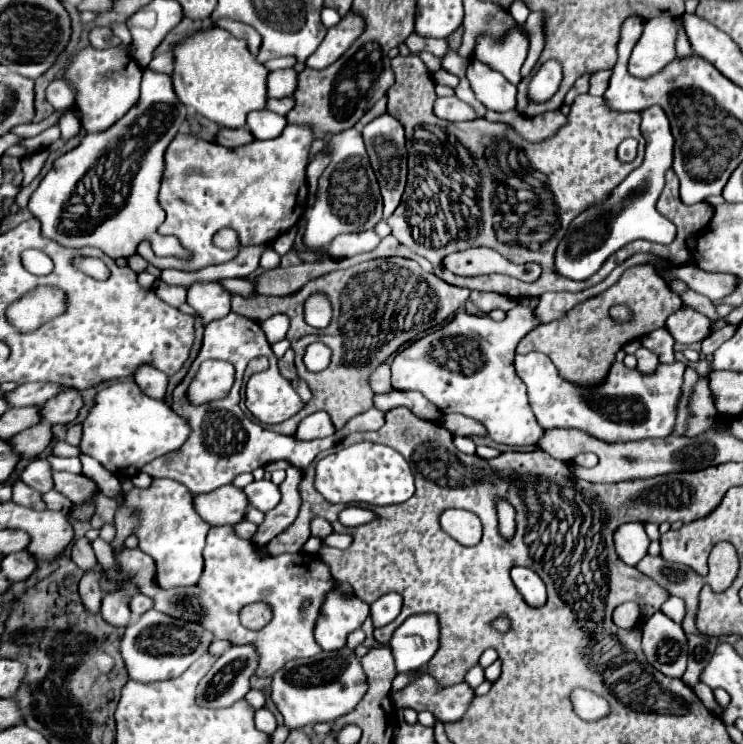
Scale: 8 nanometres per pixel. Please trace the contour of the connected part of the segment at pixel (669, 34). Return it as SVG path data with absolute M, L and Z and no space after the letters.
M659 16L644 23L643 33L629 58L629 74L649 78L676 58L677 23L669 16Z

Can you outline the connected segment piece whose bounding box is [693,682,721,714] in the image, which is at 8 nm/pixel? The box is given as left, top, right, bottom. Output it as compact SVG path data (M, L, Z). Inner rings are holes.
M699 682L693 690L695 690L695 694L701 698L701 702L709 708L709 712L713 712L713 714L715 714L715 712L717 712L717 714L721 714L721 708L719 708L719 704L715 702L713 692L709 690L709 686L705 686L705 684L701 684L701 682Z

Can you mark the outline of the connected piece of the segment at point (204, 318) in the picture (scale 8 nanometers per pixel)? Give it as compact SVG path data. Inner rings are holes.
M201 282L189 286L187 304L195 308L203 326L207 326L217 318L223 318L231 310L229 292L223 290L219 282Z

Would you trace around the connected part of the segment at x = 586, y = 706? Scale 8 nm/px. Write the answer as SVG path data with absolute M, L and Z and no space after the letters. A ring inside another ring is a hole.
M581 688L573 690L571 700L573 700L577 716L581 716L585 720L595 720L595 718L601 718L609 712L609 706L607 706L605 698L597 696L589 690L581 690Z

